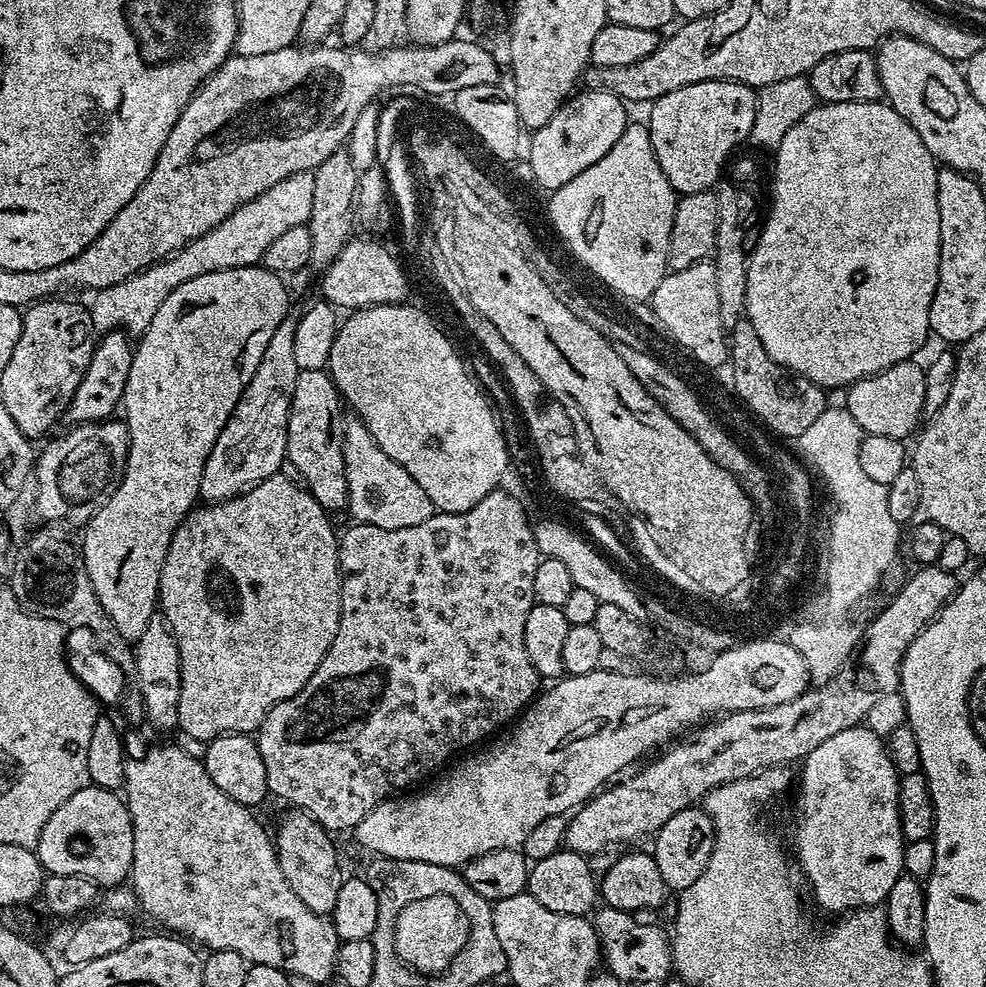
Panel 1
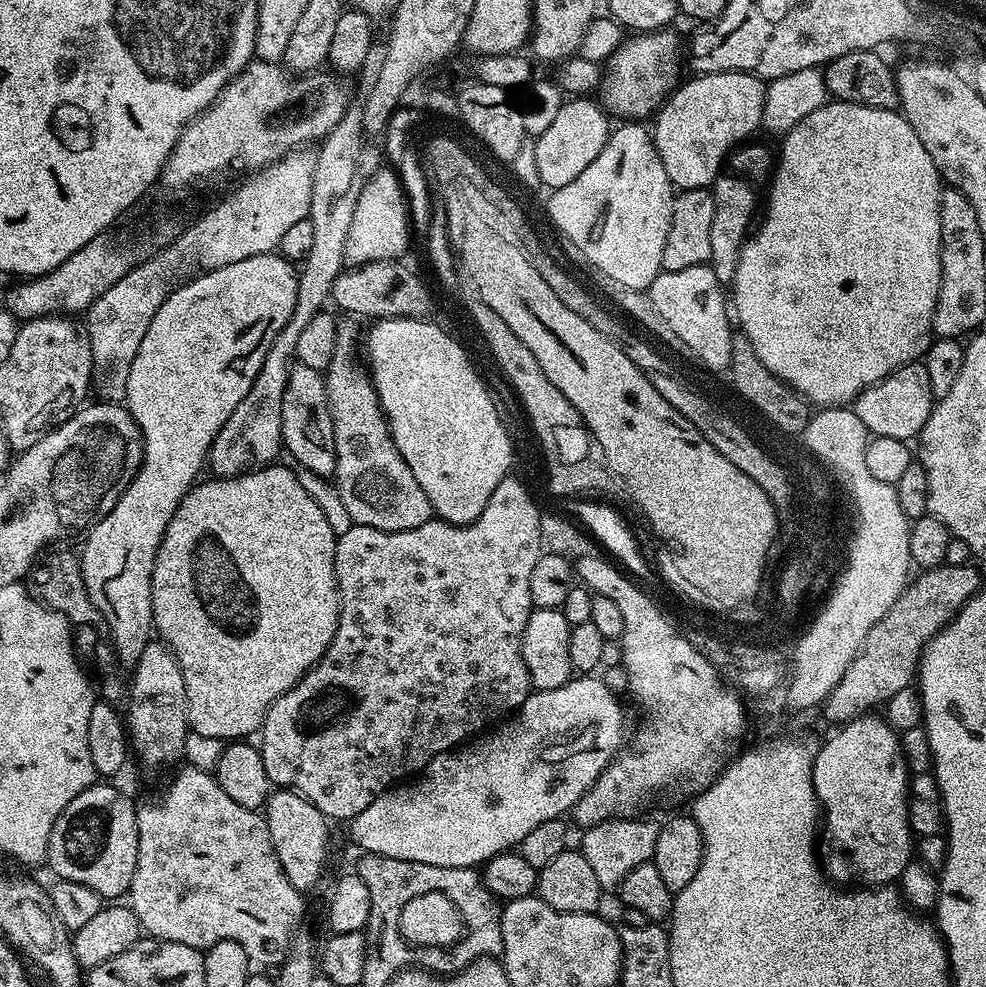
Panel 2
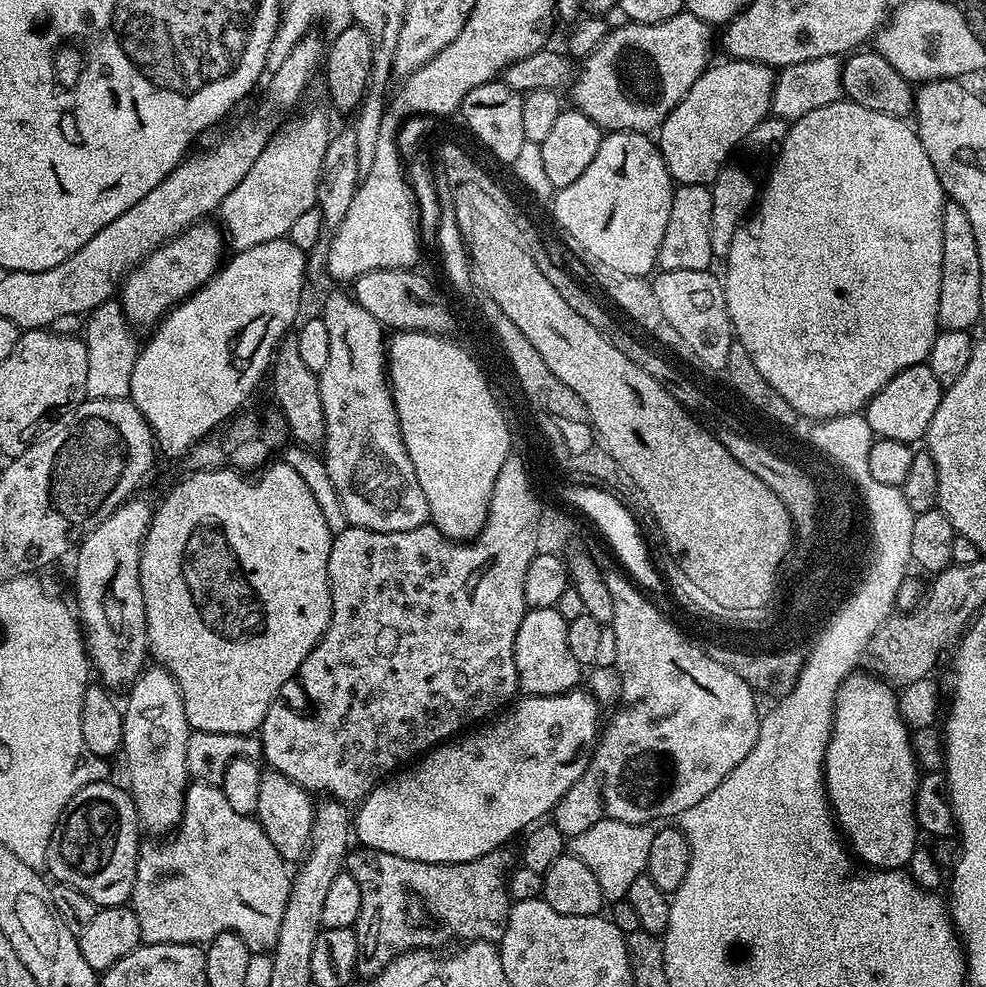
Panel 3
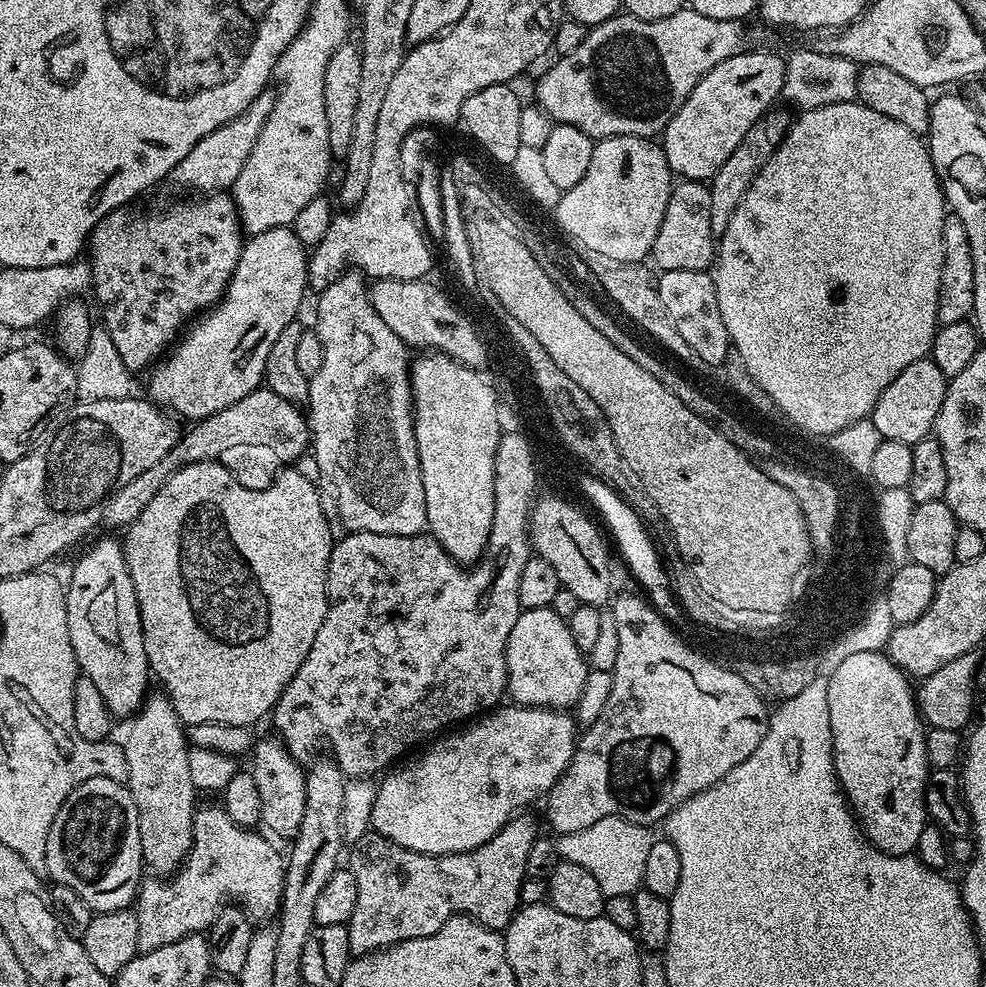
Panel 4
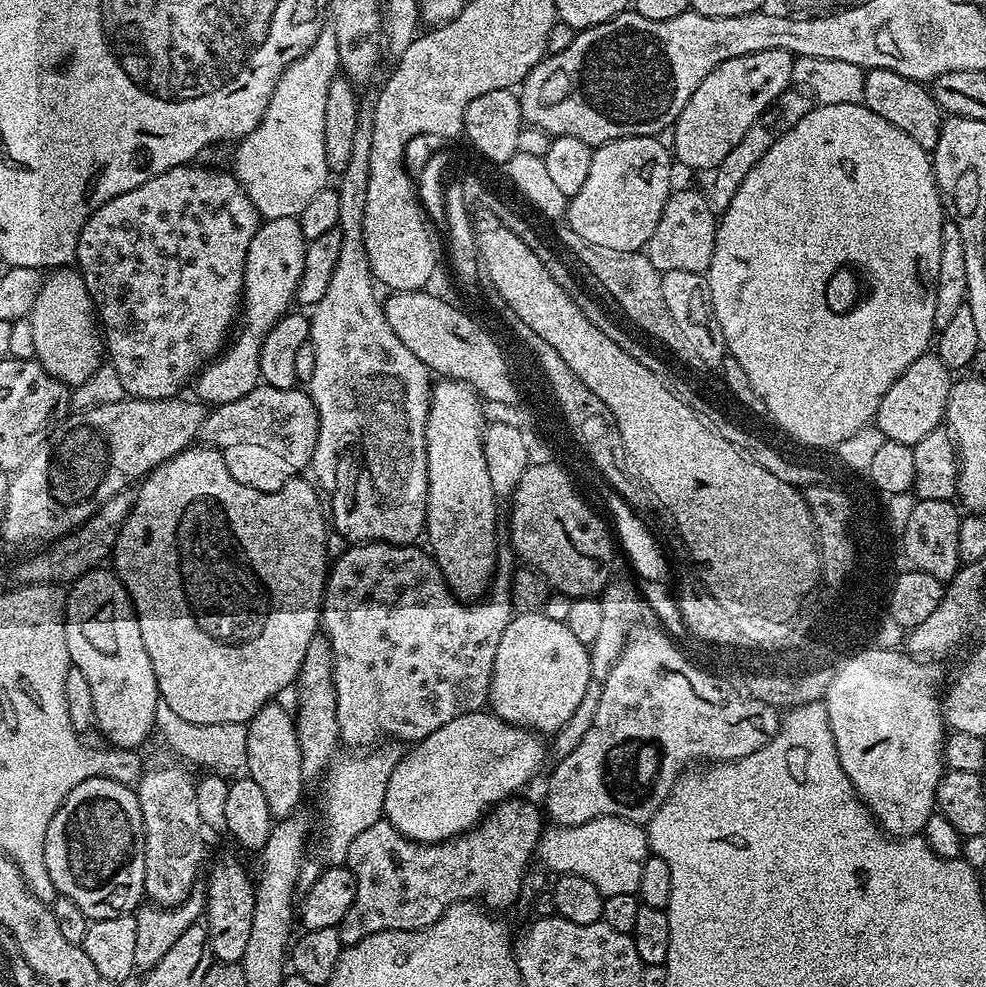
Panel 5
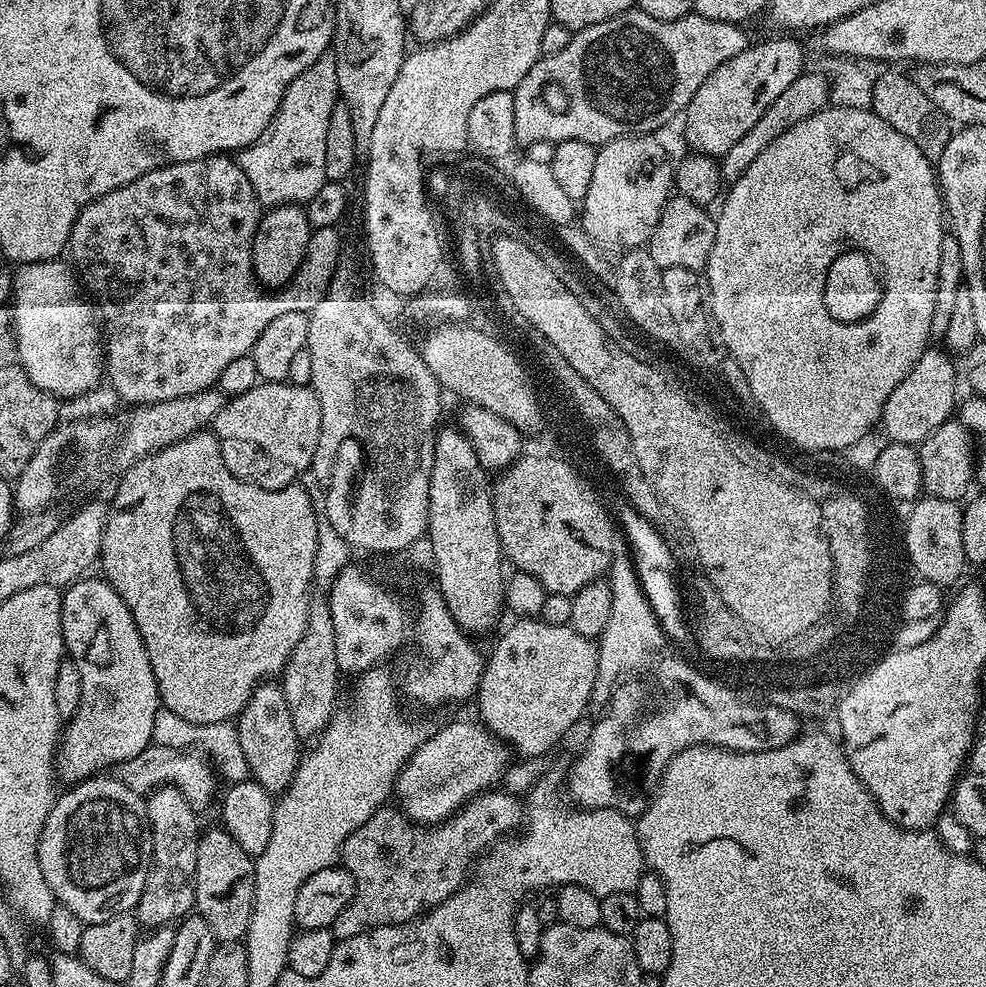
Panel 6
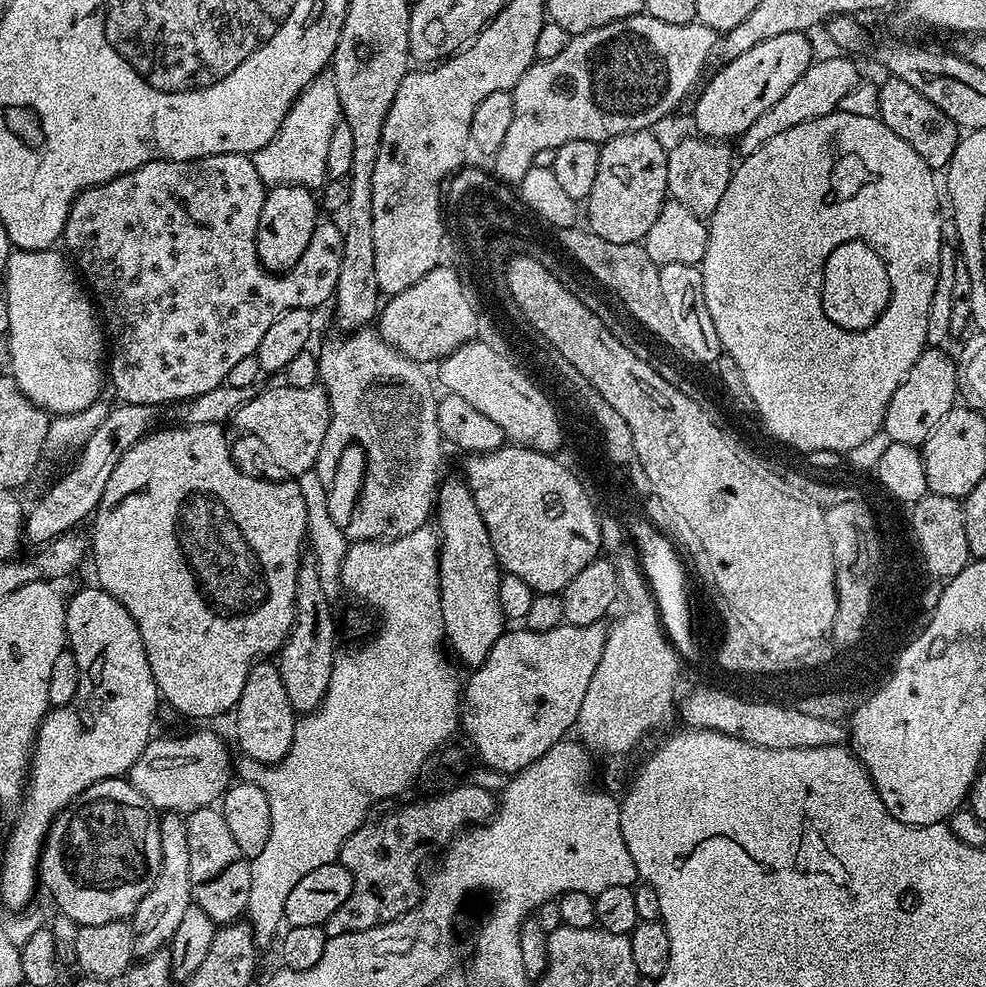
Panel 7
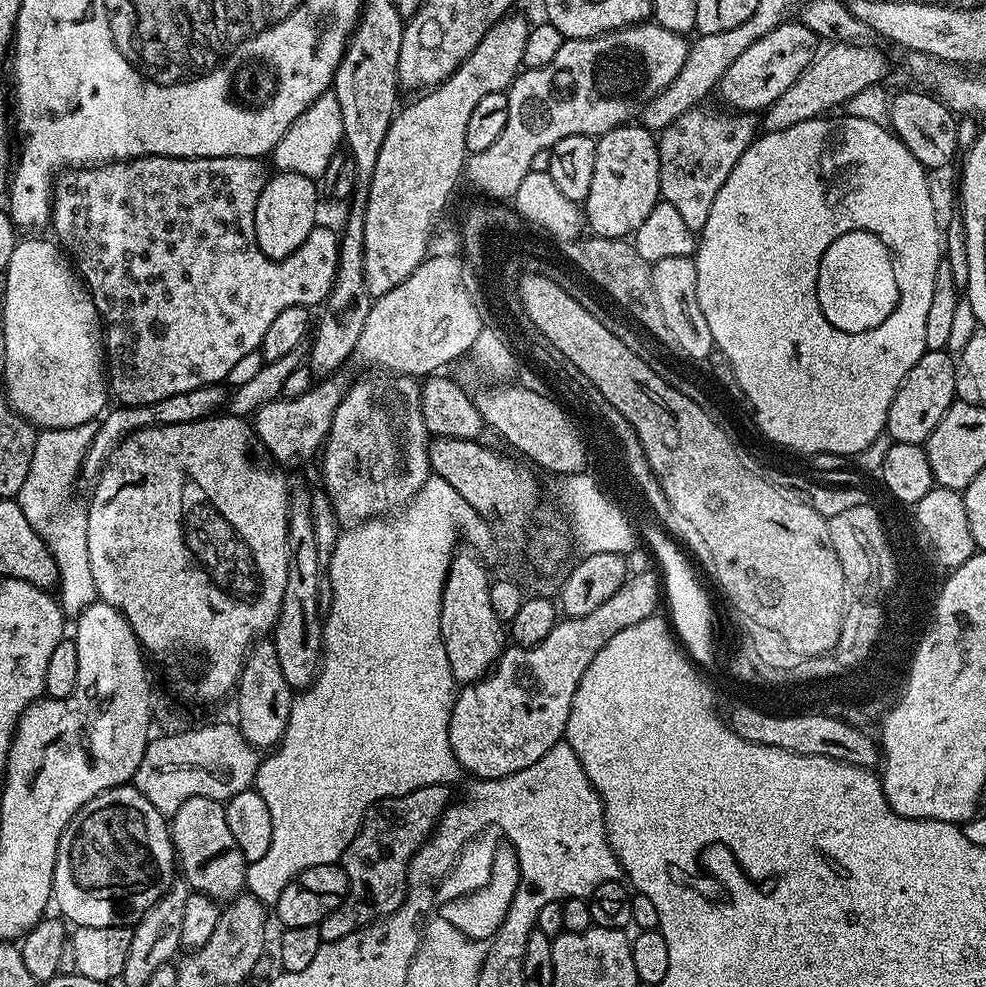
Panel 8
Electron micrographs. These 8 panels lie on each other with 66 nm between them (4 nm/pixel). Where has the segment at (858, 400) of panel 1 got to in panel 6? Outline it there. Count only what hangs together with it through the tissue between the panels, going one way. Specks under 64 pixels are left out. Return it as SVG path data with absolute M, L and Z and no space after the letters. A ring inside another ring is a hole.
M930 346L924 351L922 358L914 362L910 374L906 374L906 378L902 378L898 386L894 386L890 398L886 398L884 413L880 416L882 431L891 443L918 446L926 437L934 434L934 430L938 430L942 422L953 419L958 408L958 364L951 359L953 357L943 347Z

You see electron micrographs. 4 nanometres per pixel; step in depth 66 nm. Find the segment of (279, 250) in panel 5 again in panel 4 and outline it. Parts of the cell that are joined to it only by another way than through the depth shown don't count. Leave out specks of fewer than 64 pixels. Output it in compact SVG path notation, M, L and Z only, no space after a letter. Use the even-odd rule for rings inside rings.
M291 227L262 230L262 234L248 236L226 295L214 310L197 319L179 337L170 355L151 369L147 395L152 403L171 410L185 421L195 422L205 420L210 414L218 414L218 410L226 410L226 406L234 406L234 402L261 387L266 370L266 354L270 354L270 346L274 346L278 334L282 334L282 330L297 319L296 311L304 300L304 291L309 291L310 256L307 254L306 247Z

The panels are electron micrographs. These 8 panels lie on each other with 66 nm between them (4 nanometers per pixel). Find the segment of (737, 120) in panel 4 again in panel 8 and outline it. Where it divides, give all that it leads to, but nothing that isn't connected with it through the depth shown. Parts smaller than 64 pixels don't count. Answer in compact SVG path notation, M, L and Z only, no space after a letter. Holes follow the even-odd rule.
M785 22L778 25L766 38L758 38L746 54L726 70L718 85L718 96L725 100L729 109L740 114L756 114L769 108L798 79L817 55L818 37L804 24Z

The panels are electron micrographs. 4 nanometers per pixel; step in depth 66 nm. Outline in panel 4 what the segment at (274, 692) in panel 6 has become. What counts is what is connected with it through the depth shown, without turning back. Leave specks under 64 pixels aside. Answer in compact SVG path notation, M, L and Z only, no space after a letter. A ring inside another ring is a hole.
M257 739L250 752L250 757L252 756L250 771L254 783L258 786L258 798L262 798L260 824L268 827L267 831L273 837L292 838L299 832L302 818L306 814L306 772L301 761L294 759L288 752L283 740L271 739Z

